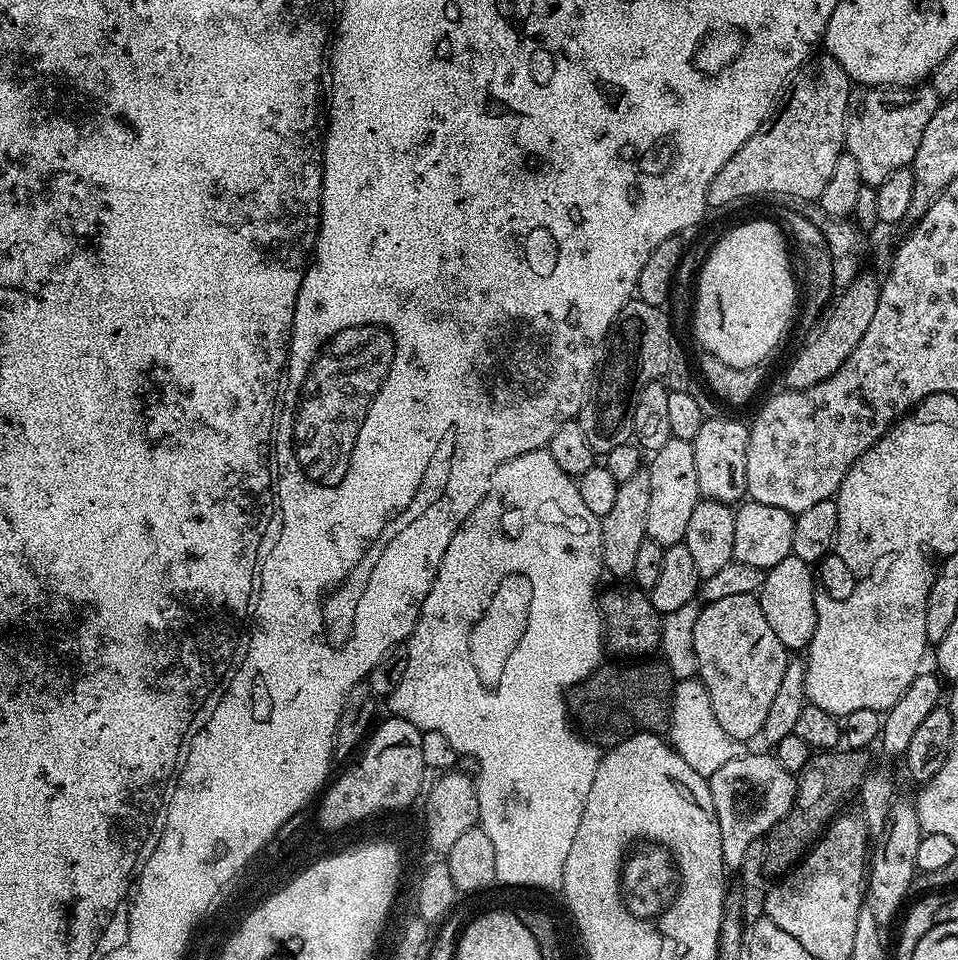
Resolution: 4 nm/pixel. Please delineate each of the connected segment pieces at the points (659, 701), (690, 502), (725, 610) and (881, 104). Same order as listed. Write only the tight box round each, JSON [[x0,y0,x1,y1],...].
[[570,658,677,752],[648,432,702,546],[696,594,790,742],[844,86,942,185]]

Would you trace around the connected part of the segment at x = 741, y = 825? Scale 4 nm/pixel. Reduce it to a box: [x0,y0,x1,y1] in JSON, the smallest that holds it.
[707,754,793,862]

